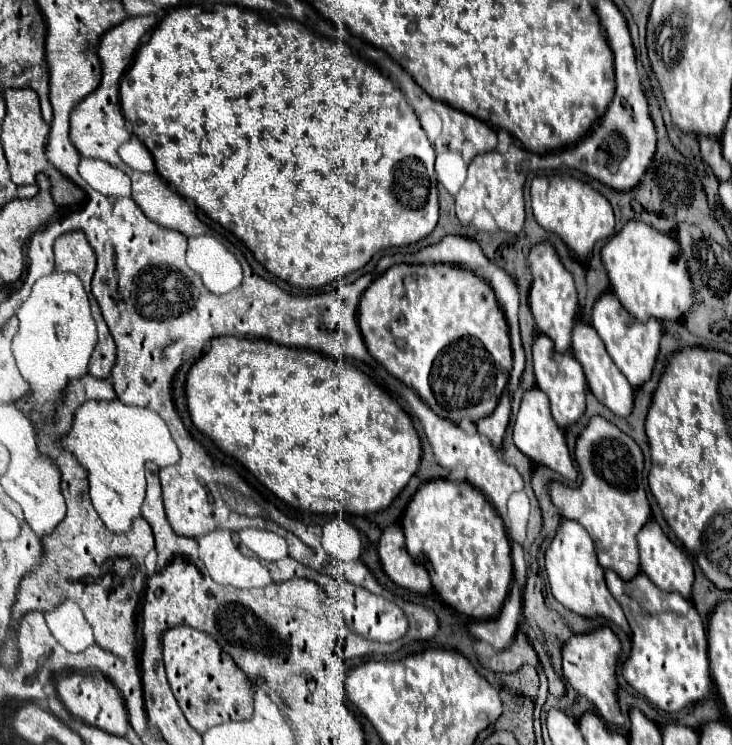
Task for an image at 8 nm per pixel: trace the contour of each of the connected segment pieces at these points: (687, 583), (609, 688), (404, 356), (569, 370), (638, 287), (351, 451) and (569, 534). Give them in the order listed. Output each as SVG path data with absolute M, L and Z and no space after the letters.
M649 521L641 533L637 535L639 543L639 555L641 555L641 571L647 573L647 577L667 593L681 593L685 599L691 597L691 585L693 585L693 565L689 559L669 541L669 537L661 531L661 527L655 521Z
M607 625L587 633L575 633L561 647L563 677L567 679L567 683L575 693L587 697L597 707L599 715L613 725L623 725L623 715L619 713L619 703L617 703L617 677L615 677L615 665L619 653L621 653L621 643Z
M405 263L403 265L395 265L395 267L387 269L381 277L377 277L371 283L371 287L367 287L367 291L363 293L361 303L359 303L357 321L359 321L359 329L361 329L361 335L365 339L367 351L387 369L387 373L391 373L401 383L411 387L439 417L449 419L449 421L459 425L463 419L469 419L469 421L477 423L479 419L485 419L485 417L489 417L495 411L495 407L499 403L499 397L501 397L501 393L503 393L503 389L505 389L505 385L509 381L509 373L511 373L509 331L507 331L505 315L499 309L499 303L495 299L493 289L481 277L477 277L473 271L467 271L467 269L455 267L455 265L405 265Z
M537 335L535 343L533 343L533 365L535 365L537 387L543 389L551 401L551 413L553 413L555 423L561 429L573 425L585 411L587 381L585 381L579 361L571 353L561 353L561 355L555 353L551 339L547 335Z
M625 223L625 227L601 249L601 261L607 269L611 289L623 307L627 307L639 321L647 321L649 317L675 321L687 315L695 305L695 289L679 243L675 237L647 227L647 223Z
M217 337L211 341L209 351L189 369L187 383L187 409L191 413L193 425L207 435L223 453L231 455L239 463L243 463L269 491L273 491L285 503L319 515L346 513L353 516L365 516L369 513L383 511L391 505L391 501L401 493L401 489L409 483L409 479L417 473L421 459L421 443L419 435L409 419L409 415L393 401L379 385L375 385L365 373L347 365L341 359L331 359L327 355L319 355L315 351L301 351L293 347L283 347L265 339L237 339L237 337Z
M563 519L557 535L553 537L549 549L545 551L545 569L549 575L553 597L561 605L565 605L567 609L571 609L583 617L601 615L601 617L613 621L615 625L619 625L625 633L629 633L627 619L625 619L619 603L613 599L613 595L609 593L609 589L605 585L605 577L603 577L605 569L597 563L593 541L581 523Z

